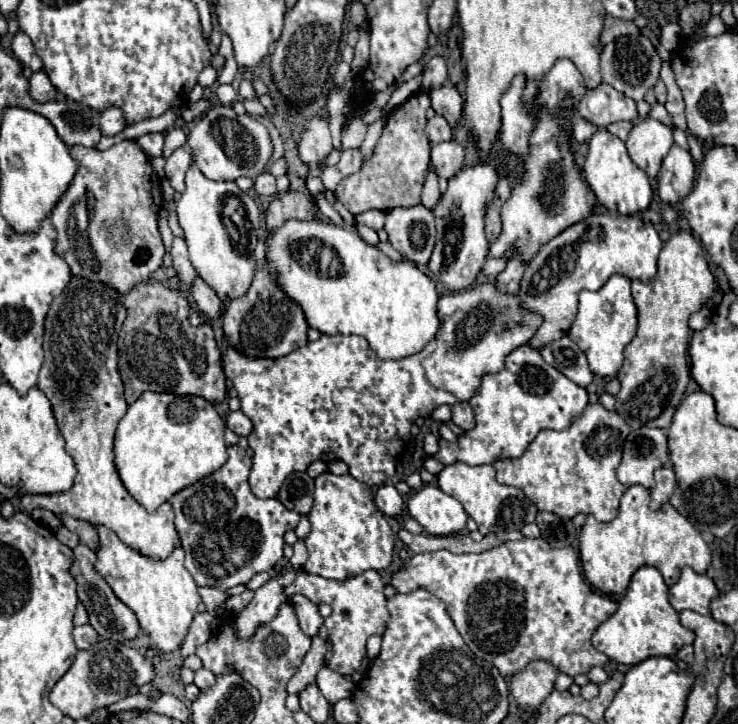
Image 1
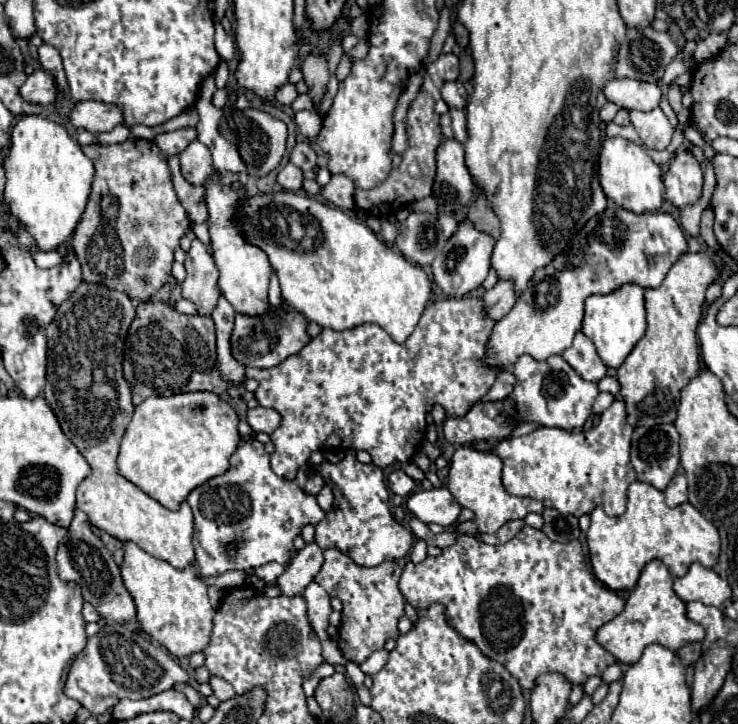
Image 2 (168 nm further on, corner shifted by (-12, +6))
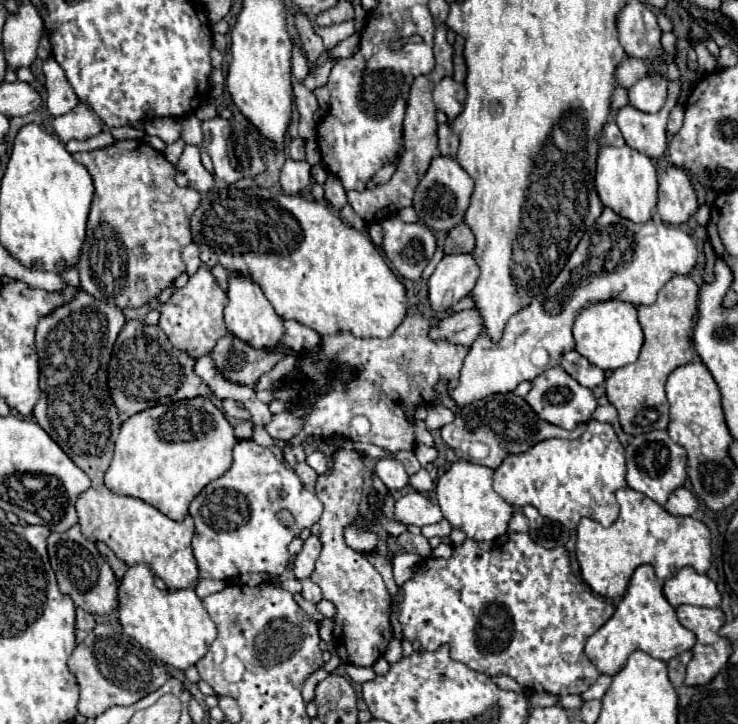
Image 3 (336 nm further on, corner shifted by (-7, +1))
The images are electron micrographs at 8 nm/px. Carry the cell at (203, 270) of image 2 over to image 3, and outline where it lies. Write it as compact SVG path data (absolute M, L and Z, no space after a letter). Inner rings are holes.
M201 265L195 275L189 277L187 285L177 289L175 295L161 307L159 327L167 333L175 349L183 349L193 357L203 357L223 335L227 335L223 321L223 307L227 305L227 295L211 275L209 267Z

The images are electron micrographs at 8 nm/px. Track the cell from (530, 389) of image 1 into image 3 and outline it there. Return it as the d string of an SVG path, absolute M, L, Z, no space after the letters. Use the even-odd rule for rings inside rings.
M551 367L539 377L531 381L531 391L527 393L525 401L531 405L531 409L547 423L563 427L573 431L579 423L589 421L591 413L597 409L597 399L591 389L579 385L569 373L565 373L561 367Z

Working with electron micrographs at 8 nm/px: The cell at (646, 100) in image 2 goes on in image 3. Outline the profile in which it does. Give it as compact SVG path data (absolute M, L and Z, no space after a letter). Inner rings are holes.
M653 73L643 79L639 79L633 87L627 89L629 93L629 105L645 111L645 113L657 113L665 105L665 93L667 93L667 79Z

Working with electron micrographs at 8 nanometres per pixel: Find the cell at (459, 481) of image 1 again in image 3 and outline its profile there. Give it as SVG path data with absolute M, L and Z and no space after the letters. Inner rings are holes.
M455 461L449 467L449 471L443 477L439 477L439 481L437 481L437 489L435 491L437 491L437 501L439 501L439 507L443 511L443 517L451 523L451 527L461 529L473 541L495 541L497 537L505 535L509 519L517 511L515 505L511 505L505 499L501 499L499 495L495 495L493 487L491 487L493 473L495 473L493 469L483 467L483 465L475 465L475 463L469 463L469 461Z

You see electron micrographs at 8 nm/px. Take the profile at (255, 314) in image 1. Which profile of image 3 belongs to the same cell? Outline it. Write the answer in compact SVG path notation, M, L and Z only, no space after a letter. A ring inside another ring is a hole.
M227 333L217 341L213 351L213 361L227 379L253 387L263 373L271 371L287 353L291 353L291 347L277 345L273 349L255 349L239 337Z

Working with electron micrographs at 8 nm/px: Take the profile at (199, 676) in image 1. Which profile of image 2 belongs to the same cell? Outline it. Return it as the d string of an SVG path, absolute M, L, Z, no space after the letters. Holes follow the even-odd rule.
M212 676L210 678L210 686L214 690L214 696L218 696L222 702L226 702L228 698L234 698L236 696L236 692L232 690L232 686L226 680L218 678L218 676Z

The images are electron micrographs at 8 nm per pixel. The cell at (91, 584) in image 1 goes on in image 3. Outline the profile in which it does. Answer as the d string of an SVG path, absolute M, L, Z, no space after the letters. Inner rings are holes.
M73 525L63 533L51 533L47 541L51 567L57 575L59 591L69 595L75 607L89 611L93 615L109 615L119 609L119 595L117 595L117 579L109 567L109 563L101 557L93 541L87 541L79 529Z

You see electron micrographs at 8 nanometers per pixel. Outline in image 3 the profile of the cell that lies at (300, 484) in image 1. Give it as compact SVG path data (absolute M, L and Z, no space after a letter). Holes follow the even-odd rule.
M297 463L297 465L295 465L295 473L297 473L297 477L301 479L301 483L303 483L307 489L313 489L313 487L315 487L317 473L315 473L307 463Z

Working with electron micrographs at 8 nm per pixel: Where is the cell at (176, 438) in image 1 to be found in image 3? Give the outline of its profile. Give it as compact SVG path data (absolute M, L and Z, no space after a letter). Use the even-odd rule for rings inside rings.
M207 397L157 405L121 425L105 485L115 493L143 499L169 519L183 521L195 495L231 467L235 443L231 423Z

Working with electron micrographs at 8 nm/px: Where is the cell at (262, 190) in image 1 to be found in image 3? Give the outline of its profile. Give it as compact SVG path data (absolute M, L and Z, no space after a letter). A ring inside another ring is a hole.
M287 159L283 169L281 169L281 177L279 177L279 185L285 193L289 195L297 195L301 193L305 187L309 187L311 183L311 173L309 173L309 163L307 161L293 161Z

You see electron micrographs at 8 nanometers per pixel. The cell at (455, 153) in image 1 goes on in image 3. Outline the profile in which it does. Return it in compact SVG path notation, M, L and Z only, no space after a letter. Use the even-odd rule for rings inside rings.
M439 155L431 161L429 171L417 185L413 207L427 227L435 231L449 231L451 227L455 227L455 223L463 221L471 195L473 195L473 179L459 167L459 163L453 157Z

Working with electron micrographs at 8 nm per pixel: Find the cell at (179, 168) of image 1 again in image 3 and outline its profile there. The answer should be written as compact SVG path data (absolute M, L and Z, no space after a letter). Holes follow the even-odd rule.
M185 145L183 155L181 155L179 163L177 163L175 181L177 181L179 187L191 187L191 189L195 189L199 193L207 193L213 187L215 179L203 167L201 157L199 157L199 147Z

